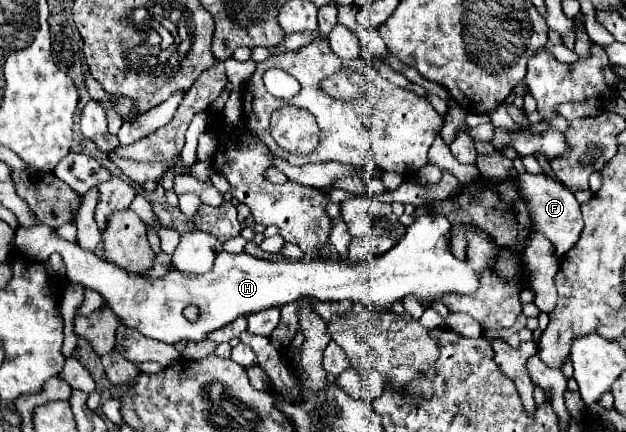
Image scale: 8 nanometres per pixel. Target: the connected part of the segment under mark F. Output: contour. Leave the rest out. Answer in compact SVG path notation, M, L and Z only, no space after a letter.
M532 173L520 175L520 187L524 187L524 199L528 199L528 209L532 211L534 231L550 239L556 249L556 255L564 257L580 239L582 227L584 227L580 203L576 201L574 193L570 193L560 181L546 177L544 173L542 175L532 175Z

